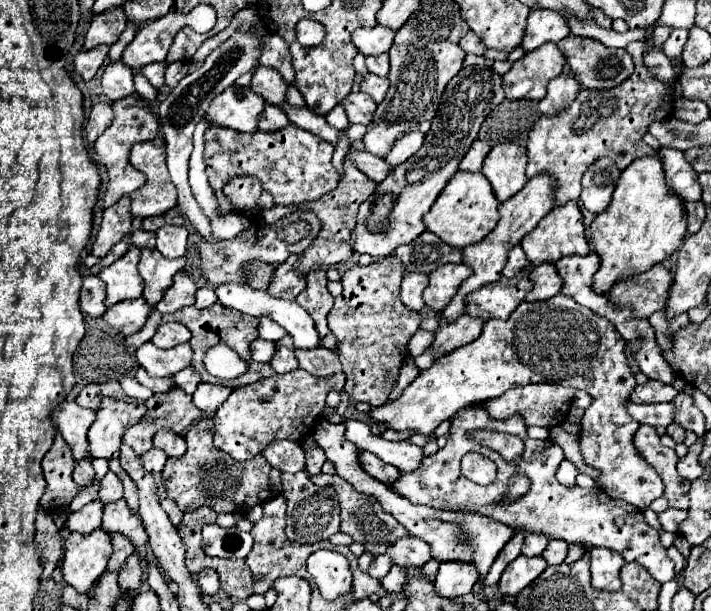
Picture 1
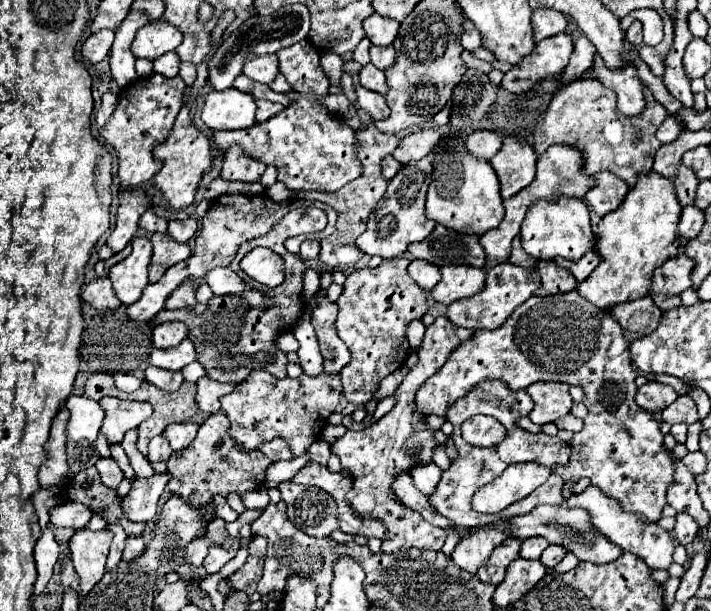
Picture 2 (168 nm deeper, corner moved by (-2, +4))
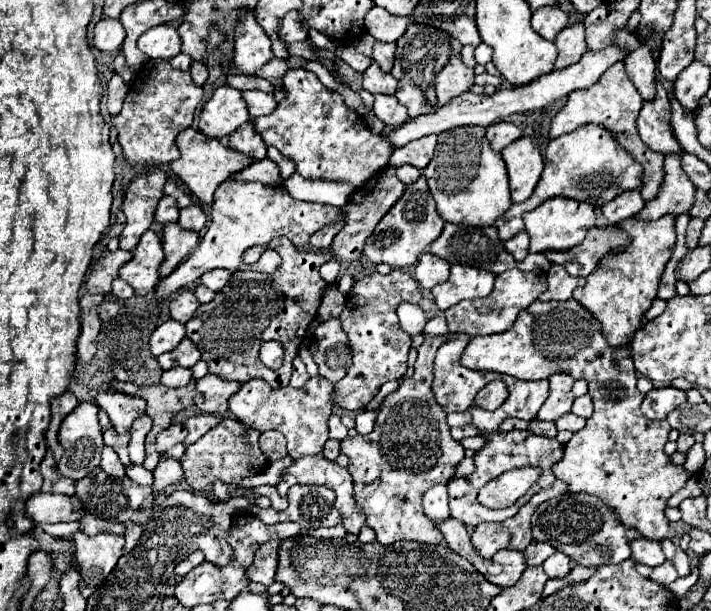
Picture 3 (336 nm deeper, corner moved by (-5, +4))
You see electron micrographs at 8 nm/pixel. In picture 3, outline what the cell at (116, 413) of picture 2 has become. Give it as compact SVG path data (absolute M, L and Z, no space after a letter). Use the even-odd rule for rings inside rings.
M101 390L95 398L97 406L103 408L115 428L117 434L125 434L133 420L141 414L145 414L145 400L143 398L135 398L129 394L119 394L119 392L111 392L111 390Z

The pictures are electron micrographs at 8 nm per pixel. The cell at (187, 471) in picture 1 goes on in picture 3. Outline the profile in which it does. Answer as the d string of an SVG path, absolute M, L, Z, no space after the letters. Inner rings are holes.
M223 418L215 428L211 428L205 436L201 436L195 444L191 444L181 456L181 466L185 472L185 482L195 490L203 492L213 482L221 480L227 486L237 486L241 480L251 478L259 472L259 468L267 468L267 458L259 450L259 432L247 428L239 420Z

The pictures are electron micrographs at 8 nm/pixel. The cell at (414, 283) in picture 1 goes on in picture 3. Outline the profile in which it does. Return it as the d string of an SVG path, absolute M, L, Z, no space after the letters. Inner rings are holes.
M429 252L421 254L417 266L415 266L415 280L419 282L421 288L431 290L437 284L443 284L449 278L449 262L433 256Z

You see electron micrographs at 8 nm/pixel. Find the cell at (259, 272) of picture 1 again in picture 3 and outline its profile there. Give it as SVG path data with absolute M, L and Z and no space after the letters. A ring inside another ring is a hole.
M285 236L275 238L266 246L247 249L242 260L245 264L255 263L266 249L279 252L283 258L279 270L271 276L259 272L235 272L229 284L215 294L209 304L201 304L193 318L185 324L187 338L197 344L201 358L207 362L209 372L225 378L247 382L251 378L263 378L273 388L283 388L291 378L291 362L297 356L299 344L303 342L305 330L313 322L321 294L327 286L319 276L319 266L331 260L327 250L299 250ZM263 340L277 340L287 350L287 360L279 370L269 370L259 360L259 344Z

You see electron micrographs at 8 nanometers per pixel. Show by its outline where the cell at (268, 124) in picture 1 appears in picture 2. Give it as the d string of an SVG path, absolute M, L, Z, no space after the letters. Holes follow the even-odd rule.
M256 100L256 120L258 122L264 122L268 118L272 118L274 114L282 112L284 106L282 104L274 104L274 102L268 102L268 100Z

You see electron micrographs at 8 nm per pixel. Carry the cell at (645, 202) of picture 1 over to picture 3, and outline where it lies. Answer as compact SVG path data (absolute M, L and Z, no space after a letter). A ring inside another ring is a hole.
M631 216L629 220L621 220L617 226L629 234L631 244L623 252L611 252L605 256L597 270L587 276L587 284L583 288L575 288L573 292L573 298L597 316L603 326L605 340L615 348L627 344L633 338L641 326L641 316L657 296L659 278L665 270L665 264L673 256L675 216L661 216L659 220L651 222Z

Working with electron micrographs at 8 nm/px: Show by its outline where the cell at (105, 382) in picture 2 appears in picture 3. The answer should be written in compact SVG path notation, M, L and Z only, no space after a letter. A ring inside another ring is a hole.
M191 380L183 388L167 388L163 384L151 384L151 386L137 386L137 384L123 384L123 382L109 382L109 390L115 392L125 392L131 396L139 396L147 400L147 416L153 420L153 428L147 434L145 440L145 452L147 458L143 466L147 470L155 470L159 462L159 454L155 450L155 438L159 432L171 426L173 416L177 416L181 410L187 410L193 406L193 396L195 396L195 380Z

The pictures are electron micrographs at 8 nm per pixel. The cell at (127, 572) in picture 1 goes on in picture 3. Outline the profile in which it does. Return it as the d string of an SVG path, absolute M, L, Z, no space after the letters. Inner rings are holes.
M127 524L127 530L125 530L125 548L123 548L123 552L129 552L137 542L139 542L139 538L141 538L141 526L137 526L137 524Z

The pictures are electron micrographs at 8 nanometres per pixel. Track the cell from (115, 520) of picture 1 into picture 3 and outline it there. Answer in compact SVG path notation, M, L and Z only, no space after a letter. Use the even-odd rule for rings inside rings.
M161 458L155 472L155 480L153 480L153 494L165 490L171 484L177 484L183 480L183 468L179 464L179 460L171 460L171 458Z

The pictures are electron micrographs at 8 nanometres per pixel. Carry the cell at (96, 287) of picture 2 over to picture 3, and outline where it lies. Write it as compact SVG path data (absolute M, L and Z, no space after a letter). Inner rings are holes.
M117 278L117 280L113 280L111 294L113 294L117 300L127 300L127 298L133 296L133 288L131 288L127 282L123 282L121 278Z

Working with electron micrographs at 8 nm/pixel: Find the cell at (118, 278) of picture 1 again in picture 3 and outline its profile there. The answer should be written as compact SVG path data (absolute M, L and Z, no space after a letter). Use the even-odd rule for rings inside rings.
M147 230L133 252L133 258L125 266L121 266L119 278L135 288L135 296L145 296L153 292L153 288L159 282L157 268L161 260L163 260L161 240L153 230Z

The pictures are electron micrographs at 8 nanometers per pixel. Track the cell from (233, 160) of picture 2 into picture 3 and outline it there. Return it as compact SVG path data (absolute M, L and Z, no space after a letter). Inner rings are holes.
M245 124L241 128L237 128L231 136L229 136L229 148L251 156L253 160L263 160L267 156L267 146L263 144L261 136L255 134L253 124Z

